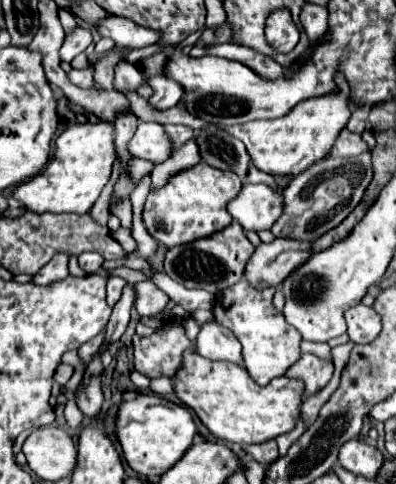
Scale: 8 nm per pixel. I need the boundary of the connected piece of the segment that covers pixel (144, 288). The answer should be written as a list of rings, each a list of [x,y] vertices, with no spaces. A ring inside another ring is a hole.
[[[150,280],[144,282],[136,282],[134,286],[136,290],[136,300],[134,306],[138,310],[140,316],[152,316],[152,314],[160,314],[164,310],[164,306],[168,304],[168,296]]]

